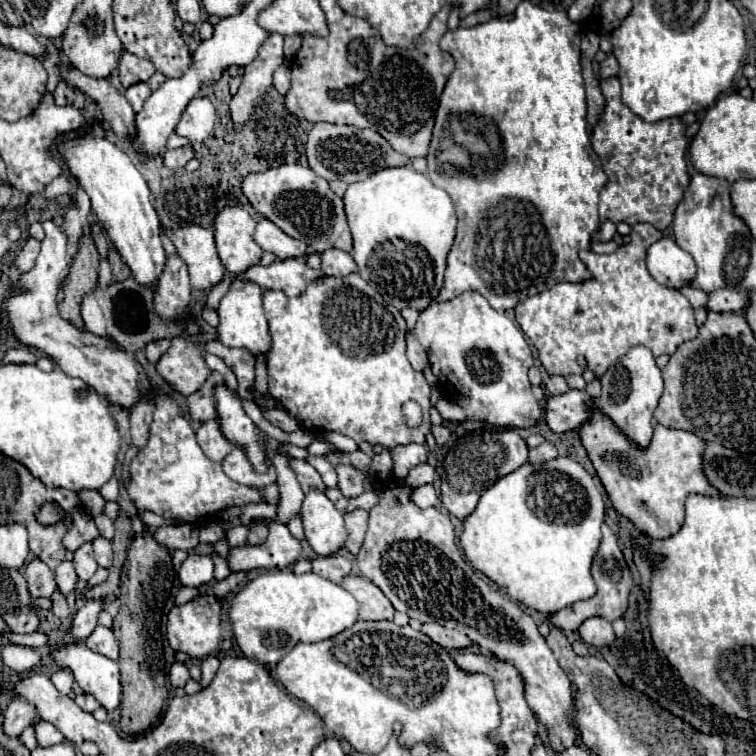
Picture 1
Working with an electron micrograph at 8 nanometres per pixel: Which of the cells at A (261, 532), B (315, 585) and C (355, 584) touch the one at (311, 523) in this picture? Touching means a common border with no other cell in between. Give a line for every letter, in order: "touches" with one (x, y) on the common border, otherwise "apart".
A: apart
B: apart
C: apart

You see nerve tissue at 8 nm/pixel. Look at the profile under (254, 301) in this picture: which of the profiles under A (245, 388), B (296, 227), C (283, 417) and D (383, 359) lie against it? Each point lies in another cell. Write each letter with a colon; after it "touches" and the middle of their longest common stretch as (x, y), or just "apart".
A: touches (237, 347)
B: apart
C: apart
D: touches (266, 321)

